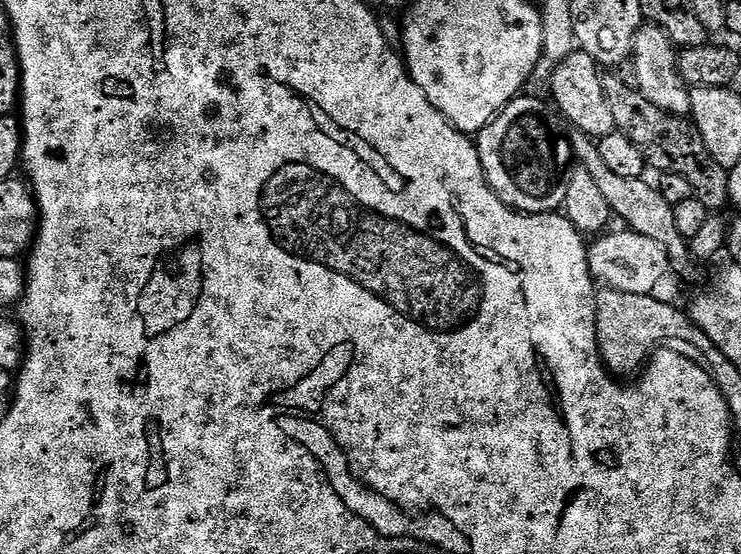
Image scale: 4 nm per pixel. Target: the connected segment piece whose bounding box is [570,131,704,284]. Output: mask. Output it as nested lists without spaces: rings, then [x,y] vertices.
[[[573,131],[570,139],[572,141],[572,154],[578,161],[579,167],[584,168],[594,178],[594,186],[598,186],[598,191],[602,193],[602,198],[610,206],[613,217],[617,221],[621,220],[621,225],[627,226],[631,231],[642,234],[646,238],[658,242],[668,252],[669,271],[679,276],[688,284],[700,284],[704,280],[704,272],[701,265],[692,261],[691,253],[687,250],[688,241],[678,232],[678,226],[675,225],[674,210],[666,198],[662,198],[659,187],[647,184],[644,178],[621,178],[619,174],[614,174],[602,162],[597,141],[592,137]]]

